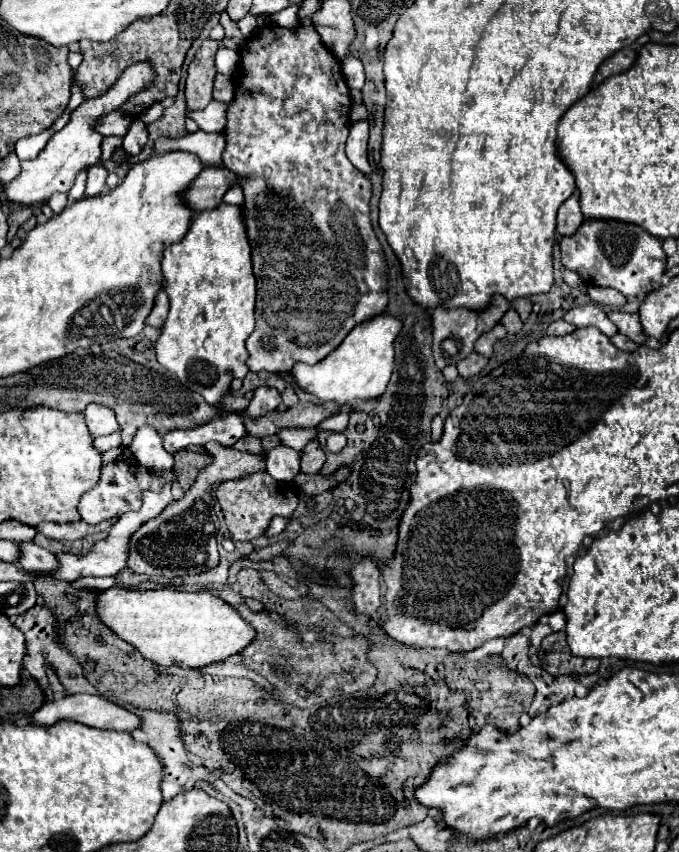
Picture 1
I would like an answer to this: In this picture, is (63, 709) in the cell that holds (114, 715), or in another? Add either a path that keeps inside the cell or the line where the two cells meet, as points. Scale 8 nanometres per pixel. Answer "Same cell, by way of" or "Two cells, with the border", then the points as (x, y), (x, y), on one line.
Same cell, by way of (88, 708)

